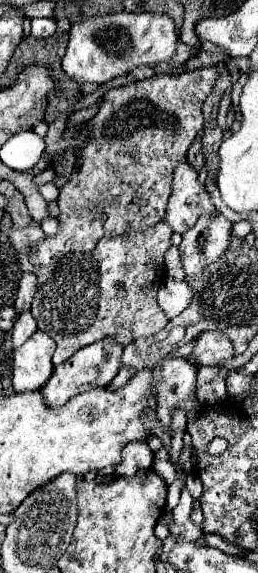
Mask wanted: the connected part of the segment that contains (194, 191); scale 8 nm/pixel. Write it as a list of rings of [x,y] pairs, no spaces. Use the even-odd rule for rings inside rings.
[[[190,163],[176,167],[172,181],[172,195],[166,205],[164,221],[172,227],[174,233],[188,231],[200,217],[216,215],[216,207],[210,201],[208,191],[198,183],[198,173]]]

